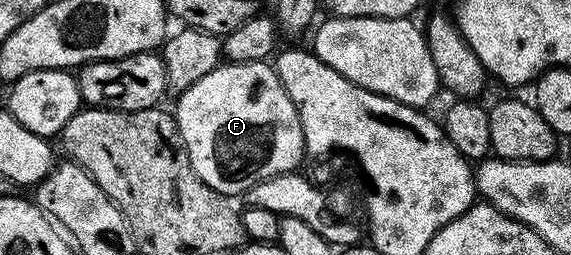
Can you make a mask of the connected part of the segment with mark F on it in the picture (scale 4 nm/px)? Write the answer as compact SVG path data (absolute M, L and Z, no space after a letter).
M267 61L221 64L202 76L198 84L186 88L175 101L176 127L186 144L190 164L205 184L218 192L229 196L243 195L245 190L258 184L258 180L293 173L299 167L296 165L306 158L298 112L286 88L280 83L280 77Z

